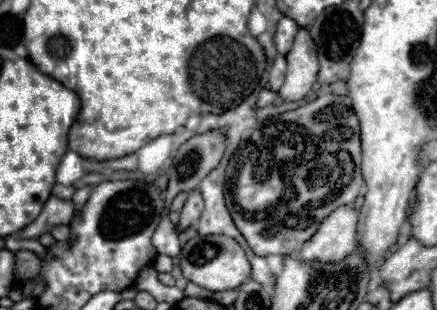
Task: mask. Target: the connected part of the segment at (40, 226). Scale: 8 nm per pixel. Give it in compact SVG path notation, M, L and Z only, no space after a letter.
M52 195L46 203L42 213L36 217L36 221L32 221L28 227L22 229L22 237L24 239L38 239L42 233L50 231L56 225L68 225L74 217L74 201L70 199L60 199L56 195Z

